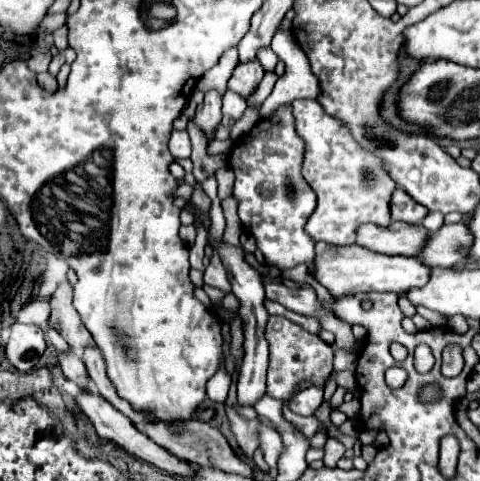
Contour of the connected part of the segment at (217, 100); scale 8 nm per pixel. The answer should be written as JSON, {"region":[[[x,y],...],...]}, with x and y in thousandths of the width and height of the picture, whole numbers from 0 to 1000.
{"region":[[[435,185],[427,189],[423,227],[419,235],[410,235],[410,256],[423,260],[419,268],[427,268],[431,285],[440,289],[440,272],[456,252],[460,252],[460,193],[448,185]]]}

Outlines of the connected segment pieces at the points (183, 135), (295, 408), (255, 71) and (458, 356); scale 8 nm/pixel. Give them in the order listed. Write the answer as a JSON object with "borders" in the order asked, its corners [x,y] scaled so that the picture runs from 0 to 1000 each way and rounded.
{"borders":[[[[360,272],[352,289],[352,310],[365,331],[396,328],[398,293],[390,272]]],[[[644,805],[644,809],[631,809],[627,817],[619,817],[606,834],[602,834],[602,850],[615,859],[615,863],[631,863],[631,867],[644,867],[660,854],[660,846],[673,838],[673,809],[665,805]]],[[[535,123],[506,127],[506,131],[498,131],[498,135],[490,139],[490,148],[485,148],[485,156],[481,156],[473,181],[477,181],[481,189],[498,193],[502,202],[519,202],[519,198],[531,189],[531,181],[540,177],[548,152],[552,152],[552,148],[548,148],[548,139],[544,139],[544,131],[540,131]]],[[[952,717],[931,719],[921,734],[919,773],[929,784],[946,784],[960,775],[967,761],[963,730]]]]}

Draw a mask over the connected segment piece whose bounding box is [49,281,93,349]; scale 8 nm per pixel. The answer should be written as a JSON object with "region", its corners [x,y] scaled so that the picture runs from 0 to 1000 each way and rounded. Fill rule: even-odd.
{"region":[[[131,584],[115,609],[102,622],[106,634],[106,676],[127,692],[127,701],[152,721],[152,726],[173,726],[173,721],[194,721],[194,701],[177,684],[173,667],[165,663],[165,651],[148,634],[152,617],[152,597],[144,584]]]}

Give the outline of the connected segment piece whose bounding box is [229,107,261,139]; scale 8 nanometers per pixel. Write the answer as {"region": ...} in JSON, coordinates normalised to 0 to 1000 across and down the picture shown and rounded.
{"region":[[[515,222],[510,235],[485,256],[485,264],[477,264],[477,281],[481,289],[502,289],[519,277],[519,268],[540,252],[540,222]]]}

